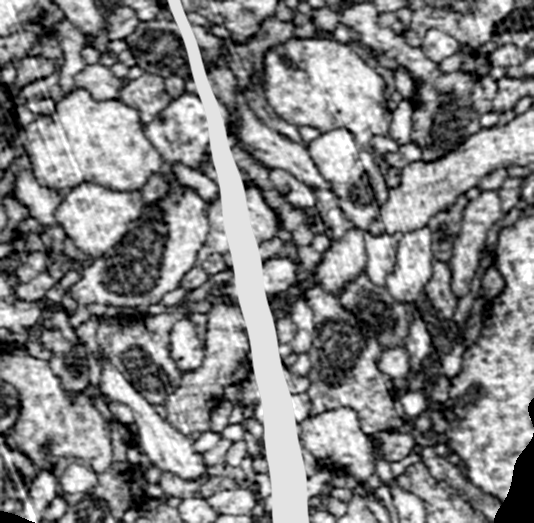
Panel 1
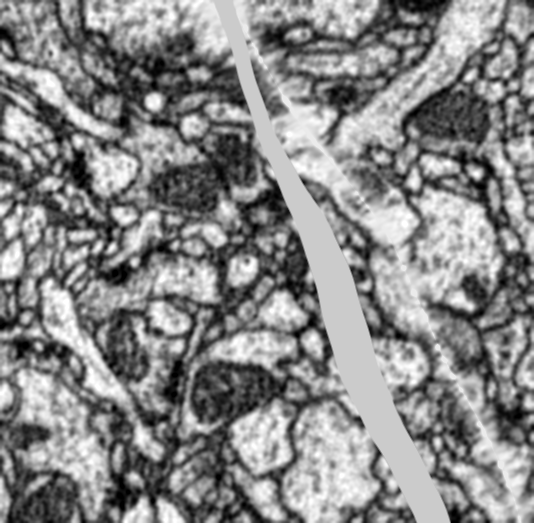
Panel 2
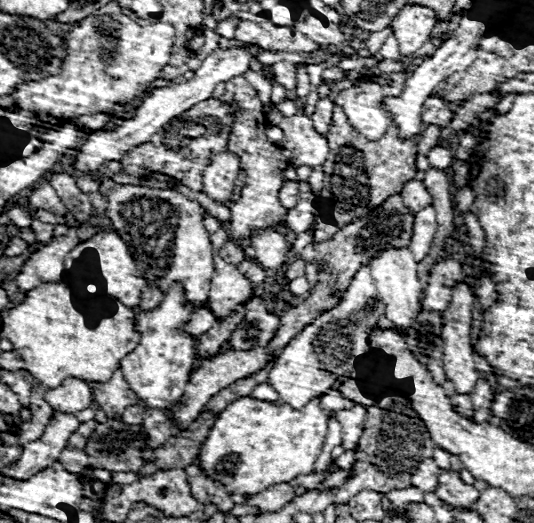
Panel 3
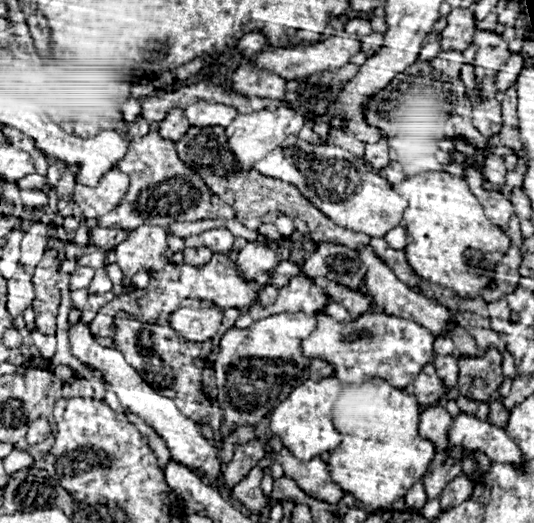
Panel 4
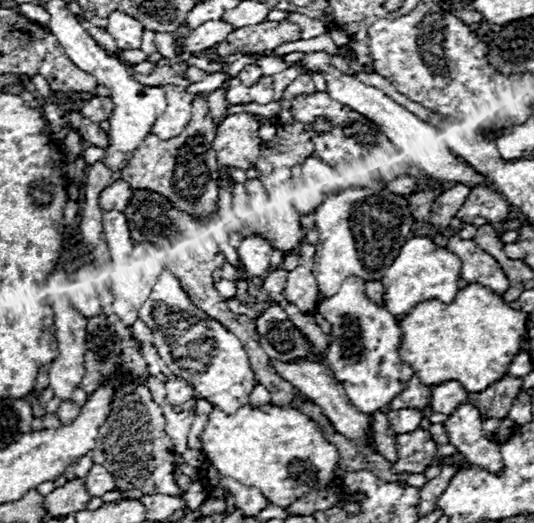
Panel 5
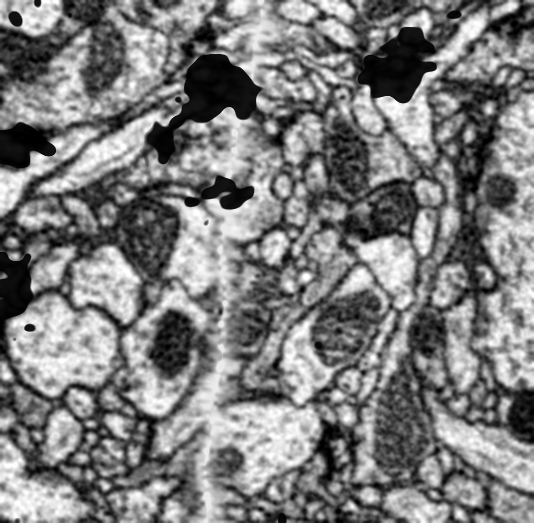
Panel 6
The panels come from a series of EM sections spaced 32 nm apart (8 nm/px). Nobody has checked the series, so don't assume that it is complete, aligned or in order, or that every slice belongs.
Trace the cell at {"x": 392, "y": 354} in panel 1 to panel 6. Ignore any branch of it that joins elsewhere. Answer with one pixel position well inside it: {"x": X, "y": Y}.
{"x": 430, "y": 194}

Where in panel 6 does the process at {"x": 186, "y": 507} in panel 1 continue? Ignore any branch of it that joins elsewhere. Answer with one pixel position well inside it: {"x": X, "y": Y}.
{"x": 296, "y": 9}

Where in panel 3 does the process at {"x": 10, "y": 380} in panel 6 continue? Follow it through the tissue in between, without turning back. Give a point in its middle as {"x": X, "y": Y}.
{"x": 6, "y": 360}

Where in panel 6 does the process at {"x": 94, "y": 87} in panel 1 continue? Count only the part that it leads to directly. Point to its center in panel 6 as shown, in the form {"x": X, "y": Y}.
{"x": 83, "y": 402}

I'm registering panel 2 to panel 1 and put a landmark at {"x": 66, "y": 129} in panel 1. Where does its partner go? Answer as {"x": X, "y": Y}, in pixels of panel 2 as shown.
{"x": 338, "y": 491}

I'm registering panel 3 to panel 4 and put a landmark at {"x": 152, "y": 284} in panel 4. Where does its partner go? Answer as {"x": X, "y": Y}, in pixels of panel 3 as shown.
{"x": 267, "y": 144}

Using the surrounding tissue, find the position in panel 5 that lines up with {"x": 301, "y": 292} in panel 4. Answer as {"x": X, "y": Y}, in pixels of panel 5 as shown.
{"x": 296, "y": 291}

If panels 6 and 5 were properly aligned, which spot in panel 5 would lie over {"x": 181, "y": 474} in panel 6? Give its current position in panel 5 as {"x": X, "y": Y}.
{"x": 346, "y": 468}

